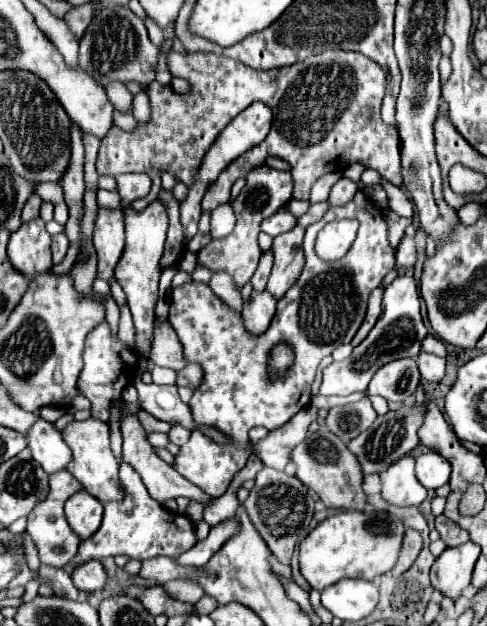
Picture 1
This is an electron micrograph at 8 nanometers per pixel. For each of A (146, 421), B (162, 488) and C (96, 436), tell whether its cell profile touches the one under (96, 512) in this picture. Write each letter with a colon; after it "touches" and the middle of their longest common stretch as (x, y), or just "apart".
A: apart
B: apart
C: touches (93, 496)

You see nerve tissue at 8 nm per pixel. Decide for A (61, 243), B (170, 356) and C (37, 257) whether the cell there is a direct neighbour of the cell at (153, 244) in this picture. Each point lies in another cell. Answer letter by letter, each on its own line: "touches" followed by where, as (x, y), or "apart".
A: apart
B: touches (150, 338)
C: apart

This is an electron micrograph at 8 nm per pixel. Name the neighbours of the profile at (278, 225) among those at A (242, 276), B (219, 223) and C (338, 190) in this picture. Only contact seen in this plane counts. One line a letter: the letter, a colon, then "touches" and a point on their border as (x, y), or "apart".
A: touches (270, 215)
B: apart
C: apart

